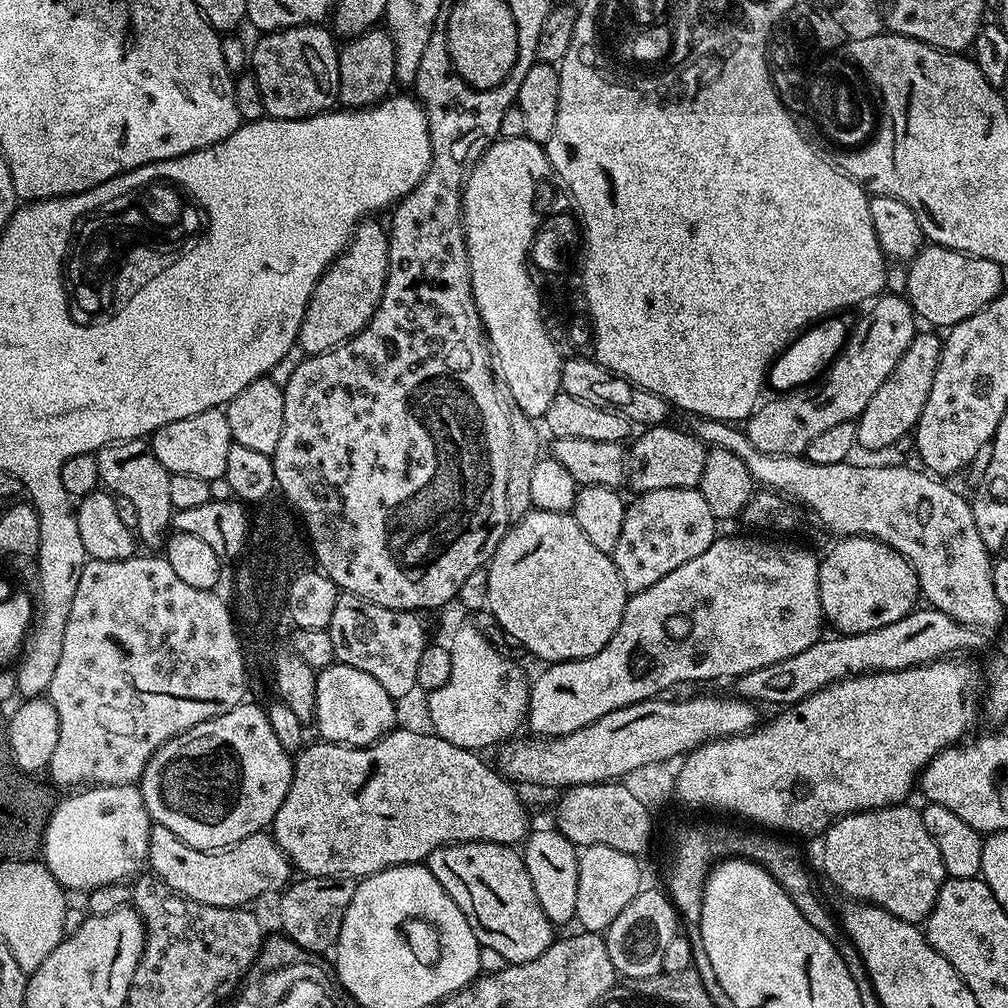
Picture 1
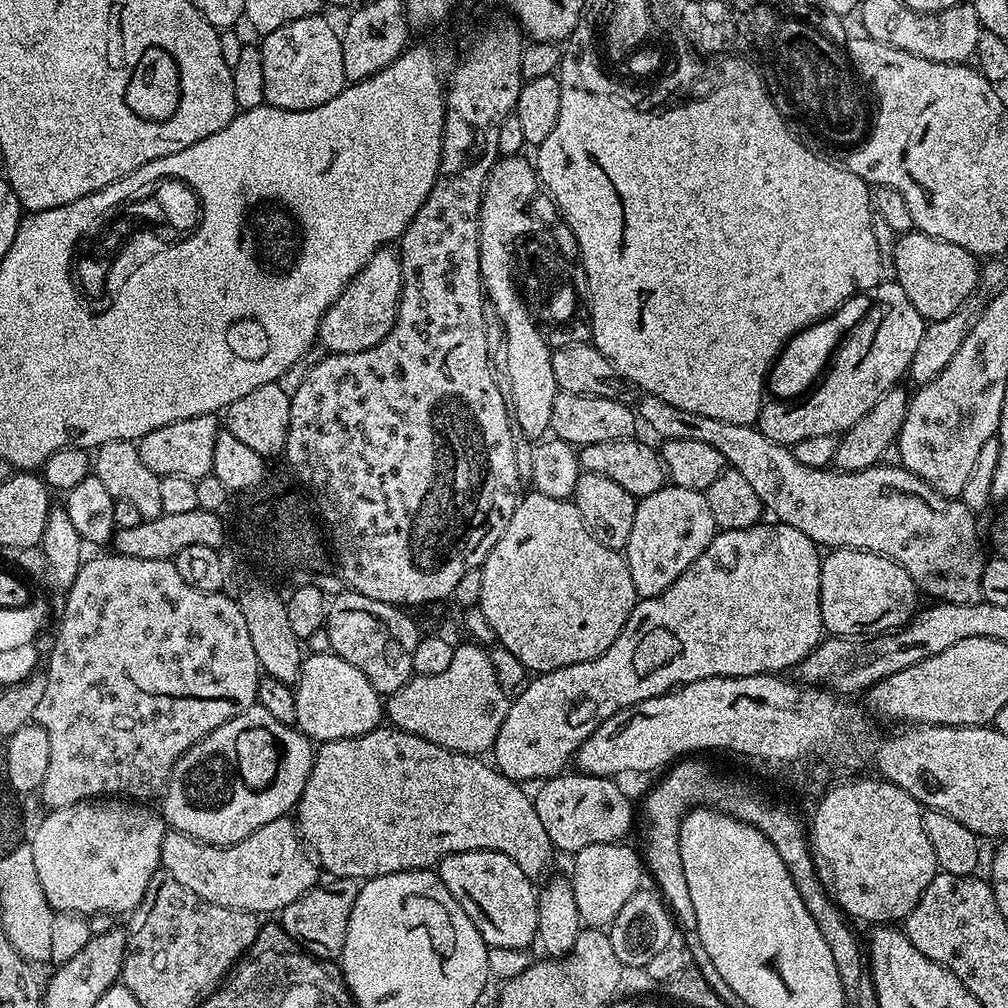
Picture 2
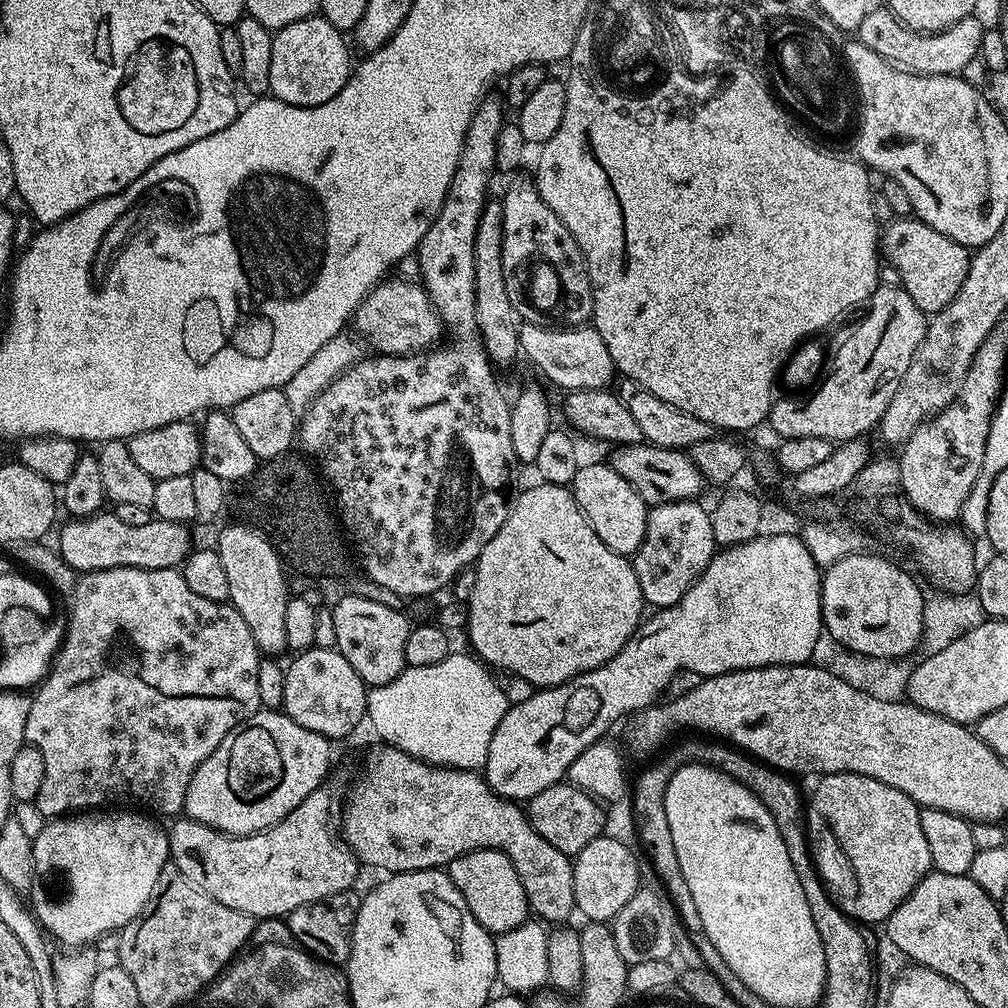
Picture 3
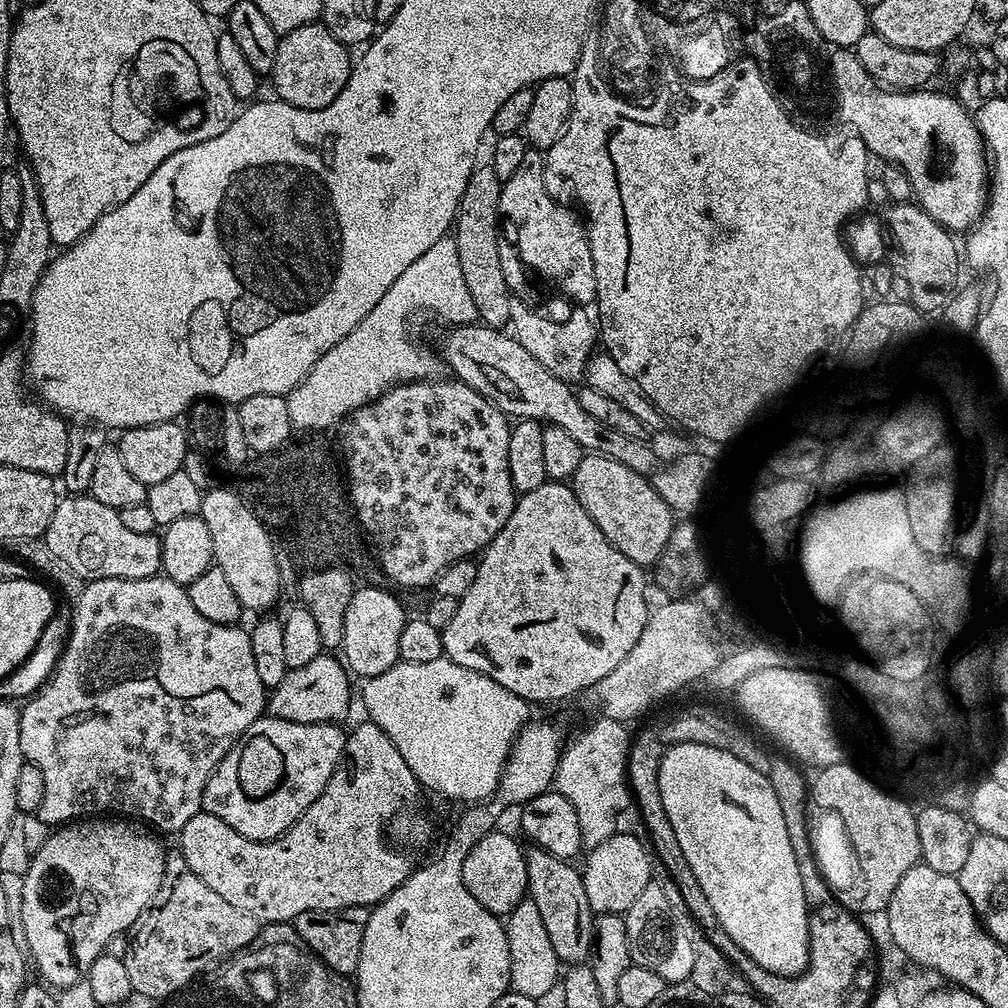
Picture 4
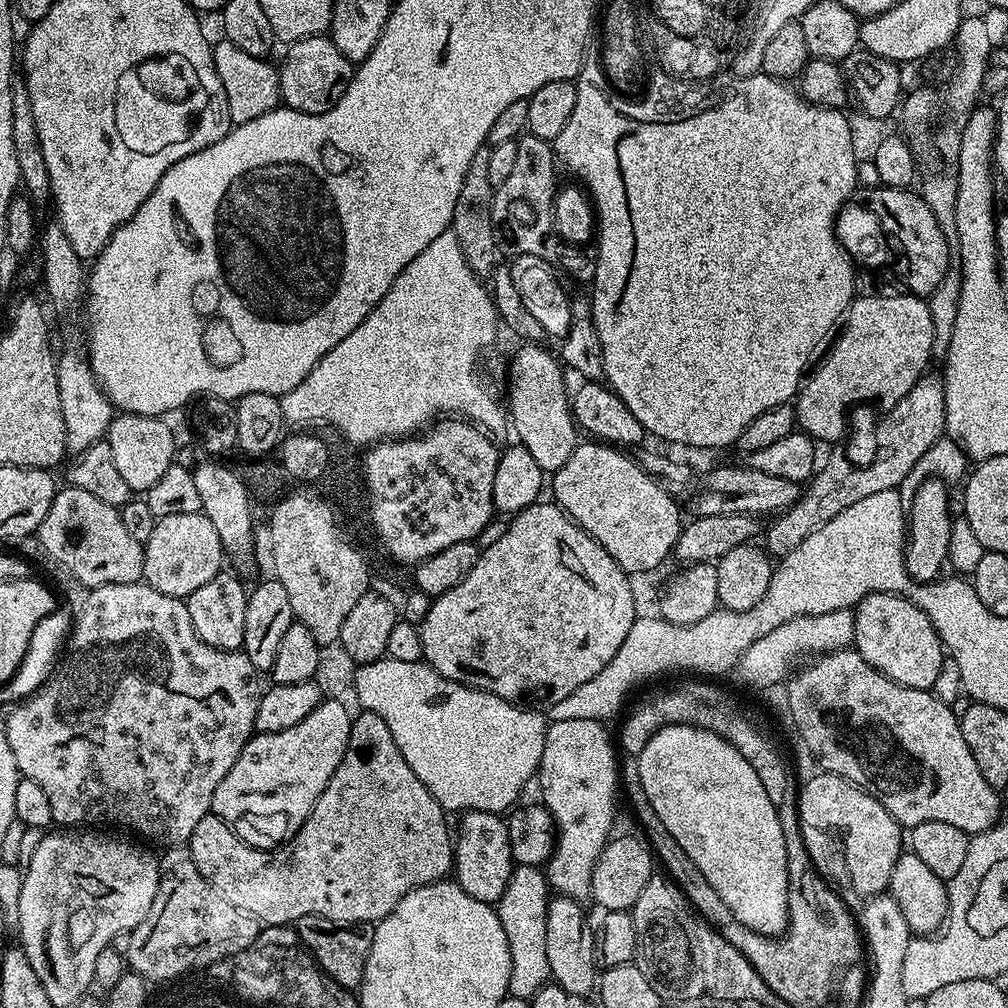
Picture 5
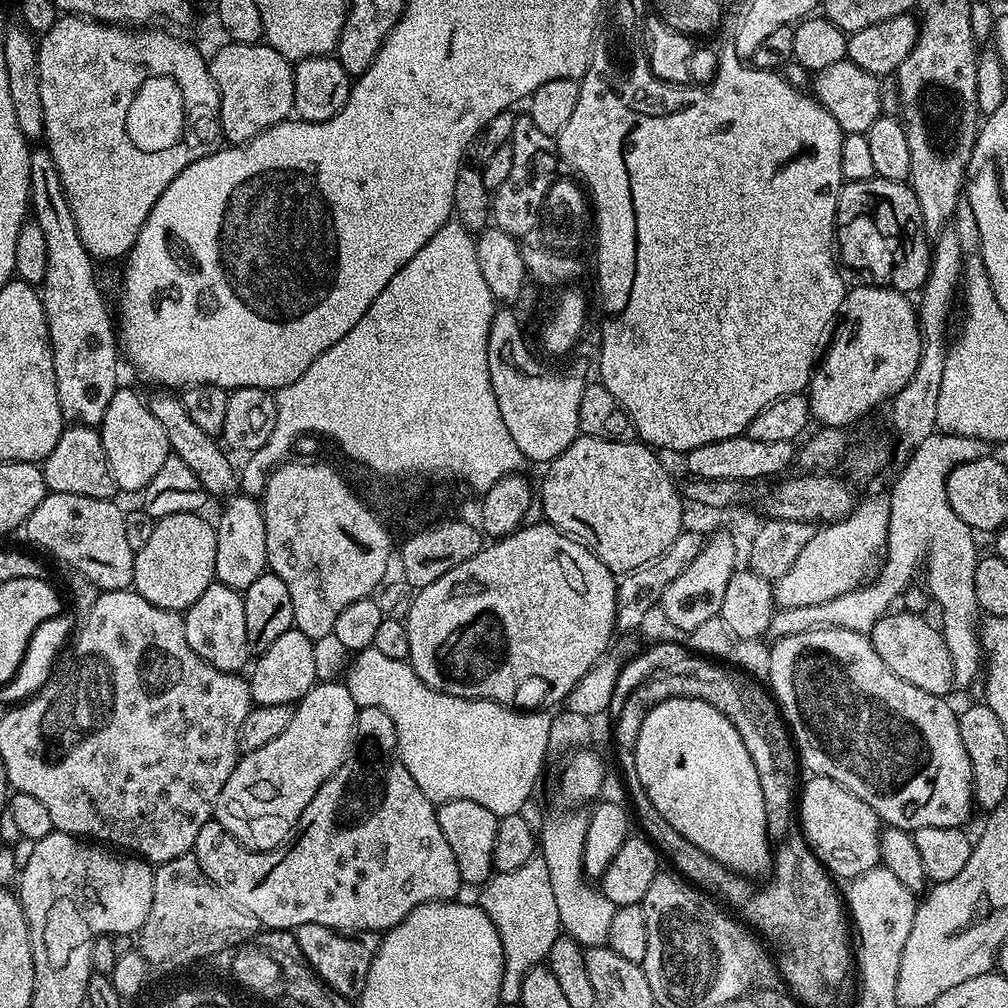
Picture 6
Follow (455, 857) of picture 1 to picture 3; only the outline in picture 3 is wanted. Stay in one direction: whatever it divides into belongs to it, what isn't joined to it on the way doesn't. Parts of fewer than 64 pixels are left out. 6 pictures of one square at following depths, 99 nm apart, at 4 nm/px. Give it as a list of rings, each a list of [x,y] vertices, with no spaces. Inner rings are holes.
[[[479,848],[451,860],[446,871],[454,886],[458,886],[462,898],[466,898],[470,914],[478,918],[486,931],[493,934],[509,932],[529,919],[530,909],[526,890],[522,890],[522,878],[518,878],[514,862],[510,862],[504,852],[497,848]]]

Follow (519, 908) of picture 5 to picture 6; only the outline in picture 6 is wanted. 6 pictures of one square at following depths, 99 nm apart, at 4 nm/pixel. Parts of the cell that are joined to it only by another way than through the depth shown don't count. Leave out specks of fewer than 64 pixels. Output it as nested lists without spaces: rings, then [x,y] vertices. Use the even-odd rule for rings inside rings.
[[[537,854],[530,862],[526,862],[526,866],[518,866],[518,870],[496,872],[492,879],[483,885],[481,892],[484,893],[478,897],[478,903],[490,918],[490,922],[494,922],[504,951],[500,998],[505,1005],[516,1006],[519,1005],[522,994],[522,978],[526,978],[531,968],[547,961],[550,946],[554,946],[554,942],[562,936],[557,903],[554,902],[546,862]]]

